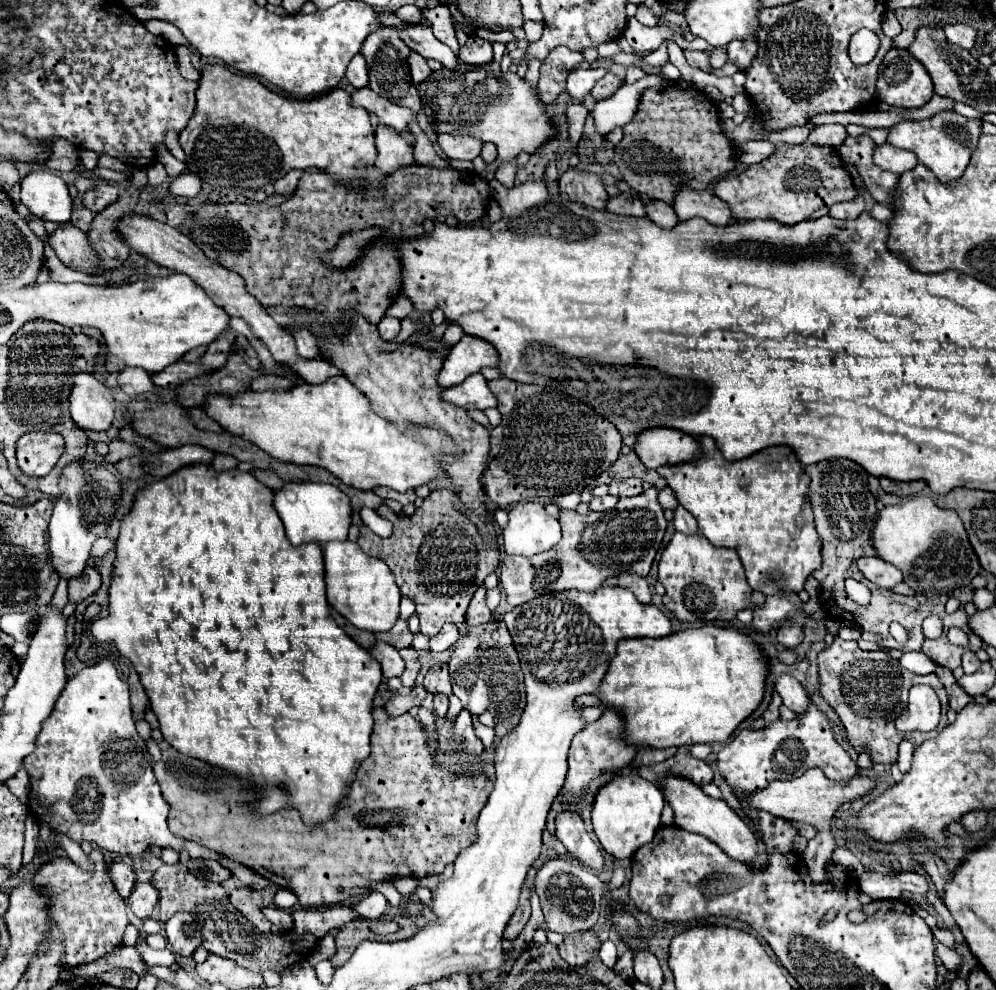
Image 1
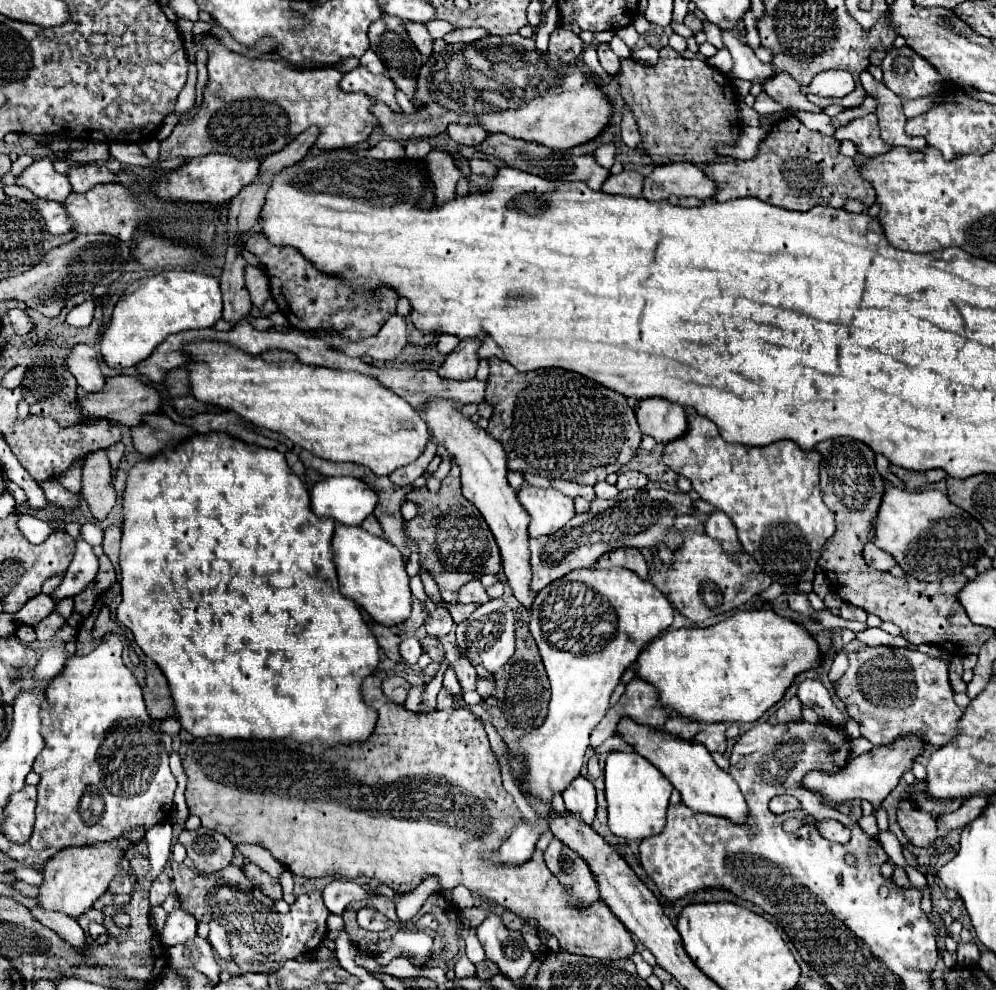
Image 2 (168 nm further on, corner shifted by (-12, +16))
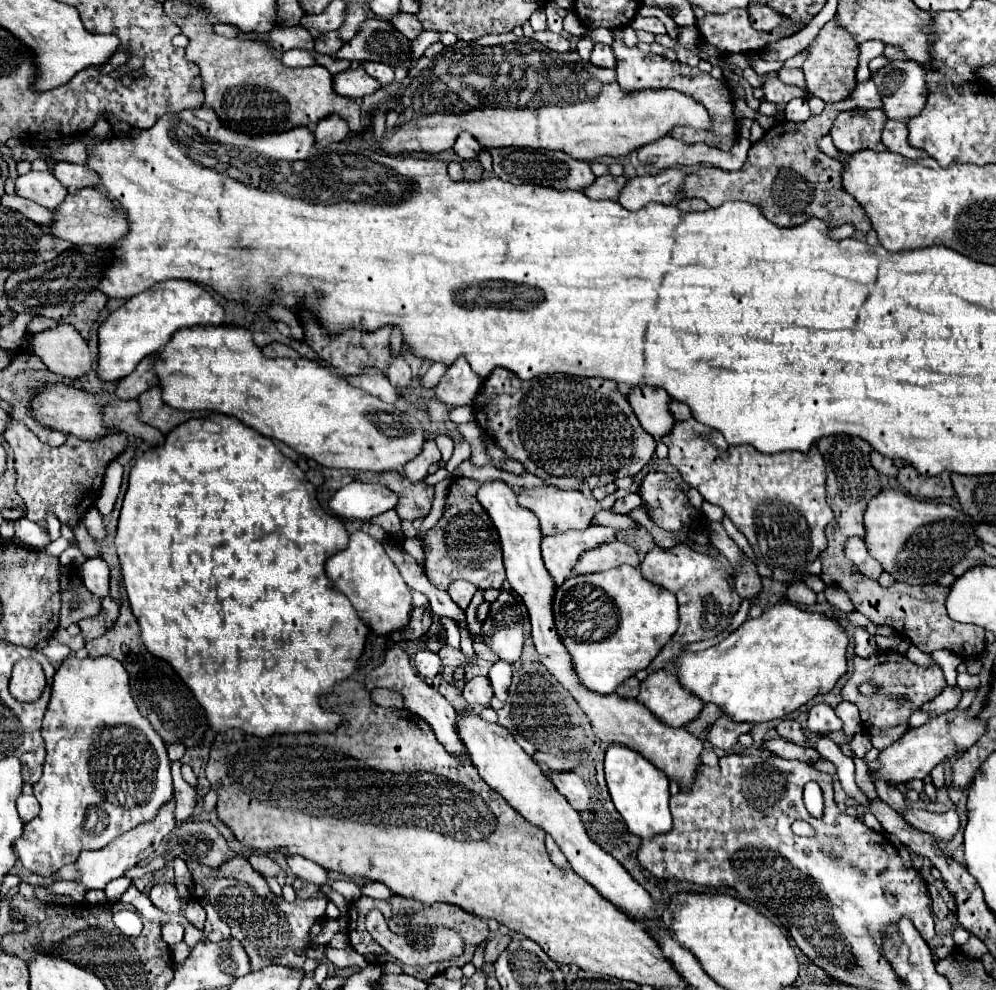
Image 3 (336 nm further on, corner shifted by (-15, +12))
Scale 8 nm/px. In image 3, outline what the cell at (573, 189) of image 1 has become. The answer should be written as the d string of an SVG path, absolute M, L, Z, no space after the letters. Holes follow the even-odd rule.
M491 148L493 172L511 184L539 184L555 190L585 190L591 182L595 182L595 174L589 164L583 160L575 160L565 152L553 150L535 150L535 148Z

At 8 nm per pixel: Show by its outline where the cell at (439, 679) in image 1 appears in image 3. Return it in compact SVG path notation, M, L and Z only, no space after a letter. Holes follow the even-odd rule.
M487 676L471 678L463 688L463 698L471 706L487 706L491 696L493 696L493 690L491 690L491 684L489 684Z

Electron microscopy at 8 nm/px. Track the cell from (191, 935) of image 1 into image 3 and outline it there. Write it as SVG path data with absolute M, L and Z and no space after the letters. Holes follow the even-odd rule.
M168 923L162 926L161 934L163 940L172 947L183 940L183 926L178 923Z

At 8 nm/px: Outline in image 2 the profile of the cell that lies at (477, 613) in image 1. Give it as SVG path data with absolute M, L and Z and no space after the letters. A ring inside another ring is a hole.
M472 580L472 582L468 582L468 584L464 584L464 586L460 588L458 600L460 600L460 604L470 604L470 602L474 602L474 604L484 604L484 602L488 602L490 598L488 598L486 590L482 588L480 580Z

